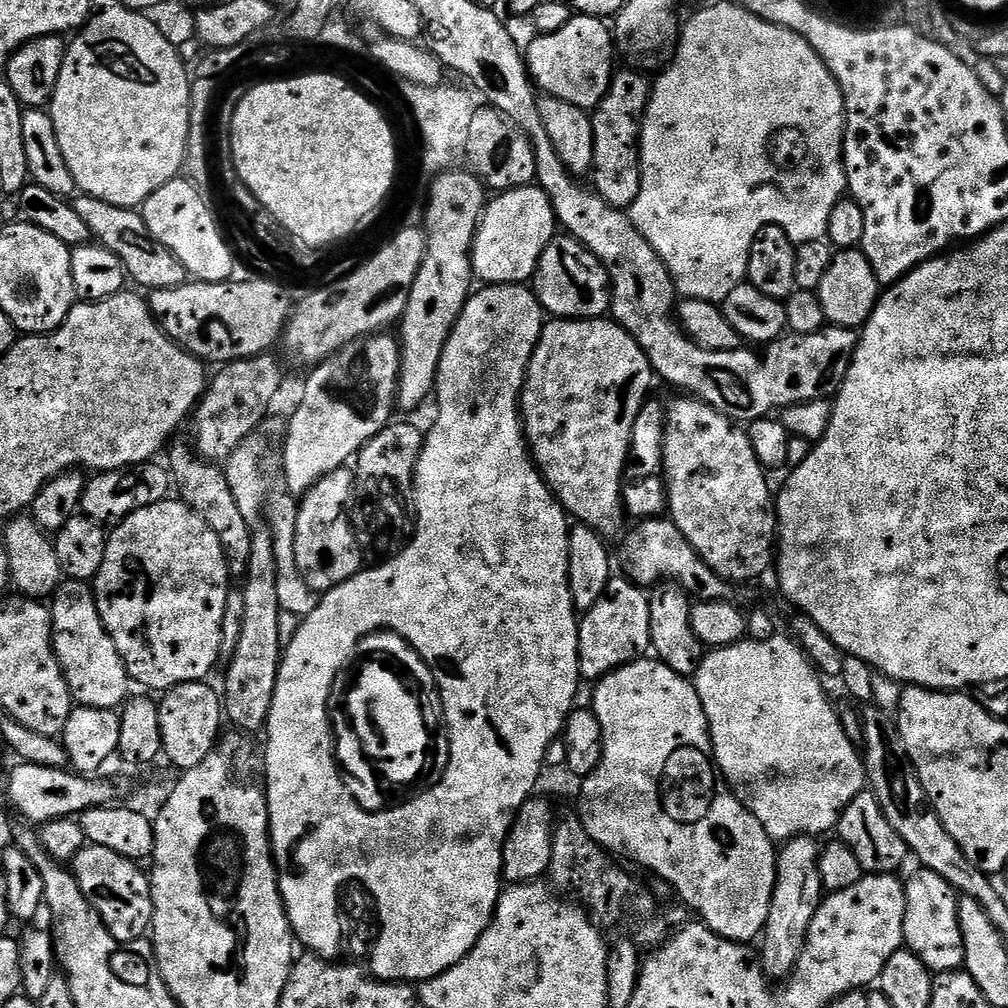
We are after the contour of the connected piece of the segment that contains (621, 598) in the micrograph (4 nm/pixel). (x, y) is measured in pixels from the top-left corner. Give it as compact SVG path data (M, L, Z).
M613 578L602 598L579 617L578 654L580 674L585 681L601 680L606 674L649 655L652 639L648 597L649 593L641 585L627 578Z

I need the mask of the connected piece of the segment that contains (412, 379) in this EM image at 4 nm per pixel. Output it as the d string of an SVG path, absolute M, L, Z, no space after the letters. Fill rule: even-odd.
M450 171L454 172L440 172L431 183L427 199L431 202L432 209L422 217L422 228L426 233L422 266L414 278L404 319L398 324L398 404L408 412L414 411L427 396L429 399L433 395L442 350L474 288L471 250L476 237L476 227L480 224L480 215L486 205L486 188L480 177L471 171Z

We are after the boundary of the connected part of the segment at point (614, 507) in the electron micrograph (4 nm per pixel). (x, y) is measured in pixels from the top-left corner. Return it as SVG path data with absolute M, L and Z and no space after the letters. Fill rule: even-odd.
M552 318L545 323L544 329L540 331L540 342L536 345L534 354L528 363L528 372L524 376L524 388L520 391L520 419L524 421L524 438L532 454L532 459L552 495L560 501L565 513L573 521L589 528L595 528L609 537L621 535L620 527L626 523L625 513L622 511L621 489L626 480L626 469L628 467L628 451L632 445L632 431L637 424L636 419L642 410L645 400L649 399L654 381L652 364L646 358L646 354L638 346L638 342L625 328L608 318L597 318L594 320L566 320L563 318Z

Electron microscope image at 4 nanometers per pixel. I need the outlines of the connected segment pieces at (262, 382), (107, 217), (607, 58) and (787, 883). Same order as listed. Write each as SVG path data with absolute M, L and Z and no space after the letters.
M272 354L252 356L249 360L233 360L219 369L216 377L207 381L204 394L194 409L196 440L194 448L201 460L224 462L242 446L244 440L264 420L272 399L284 384L284 372Z
M77 195L71 201L74 210L78 210L78 215L82 222L86 222L86 230L90 230L92 240L101 244L110 254L118 254L118 258L124 263L125 273L136 284L141 284L144 290L161 288L170 290L182 286L189 279L188 271L150 234L150 226L146 226L143 215L135 208L123 208L114 206L110 202L102 202L102 198L93 196Z
M573 15L572 20L562 26L562 30L554 30L554 34L545 36L537 35L535 39L529 42L528 48L526 44L528 75L533 85L541 93L565 100L579 108L599 108L614 75L613 29L598 17Z
M793 836L791 840L787 841L787 843L785 843L783 847L779 849L776 858L776 885L774 886L774 894L772 895L770 918L766 920L766 926L764 927L762 933L762 941L764 940L764 945L761 946L760 952L758 948L758 963L760 967L764 969L764 975L771 978L773 981L783 982L787 980L788 977L791 976L792 972L796 969L796 963L798 962L798 958L802 954L802 950L804 949L804 943L806 942L806 938L808 937L808 931L810 930L810 922L812 921L812 919L814 918L814 914L818 910L820 901L823 900L826 895L824 887L822 886L822 874L818 874L820 849L821 845L817 843L817 841L811 836Z

